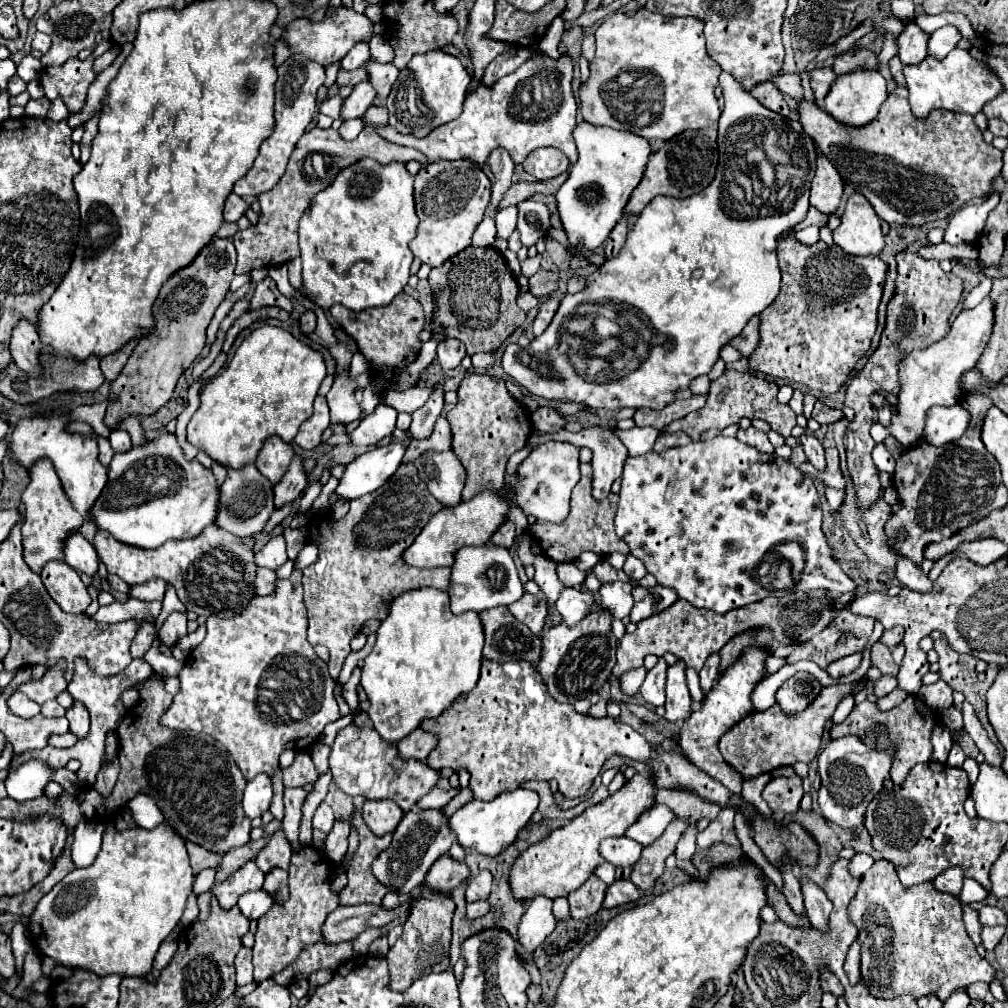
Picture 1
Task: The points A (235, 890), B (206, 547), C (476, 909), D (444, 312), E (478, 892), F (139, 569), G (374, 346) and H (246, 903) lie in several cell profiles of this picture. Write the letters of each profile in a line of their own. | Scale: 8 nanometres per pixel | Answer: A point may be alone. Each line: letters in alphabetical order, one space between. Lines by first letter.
A
B F
C
D
E
G
H

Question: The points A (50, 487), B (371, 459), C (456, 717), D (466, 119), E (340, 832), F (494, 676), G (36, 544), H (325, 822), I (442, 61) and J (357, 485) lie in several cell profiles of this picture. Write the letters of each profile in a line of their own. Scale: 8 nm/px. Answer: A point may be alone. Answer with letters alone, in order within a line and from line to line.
A G
B J
C F
D
E
H
I

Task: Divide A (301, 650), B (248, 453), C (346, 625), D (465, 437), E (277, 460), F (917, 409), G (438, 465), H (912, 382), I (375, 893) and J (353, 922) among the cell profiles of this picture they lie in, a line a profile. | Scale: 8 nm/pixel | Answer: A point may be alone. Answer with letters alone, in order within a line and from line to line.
A
B
C
D
E
F H
G
I
J

